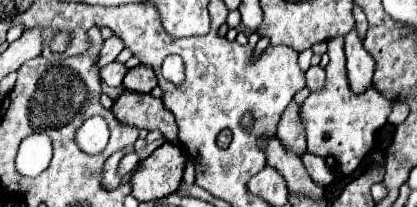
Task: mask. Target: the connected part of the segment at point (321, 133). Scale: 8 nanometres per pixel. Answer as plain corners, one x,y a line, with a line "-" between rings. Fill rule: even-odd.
335,36
327,42
329,64
327,84
321,90
321,96
309,96
299,110
301,124
307,136
307,150
315,156
335,156
339,162
341,174
351,174
361,158
373,148
375,134
381,126
385,126
387,116
391,114
393,100
385,98
375,86
369,86
363,94
355,94
347,82
347,68
345,68
345,52
343,52
343,36

